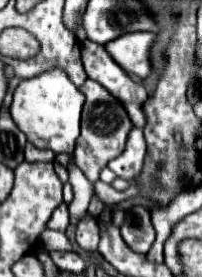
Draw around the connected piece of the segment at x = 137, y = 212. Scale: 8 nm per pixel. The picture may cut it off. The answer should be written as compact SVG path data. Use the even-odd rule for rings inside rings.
M132 205L126 211L124 223L120 225L122 239L134 253L146 255L156 239L156 231L152 225L152 211L144 205Z

